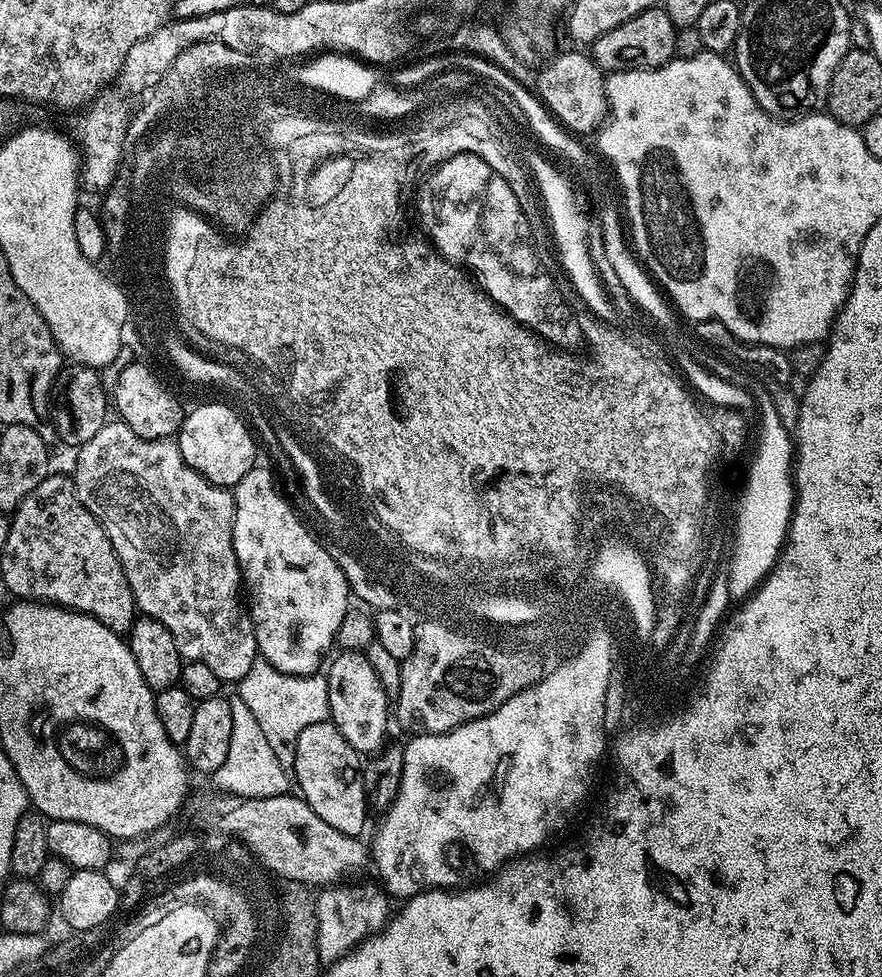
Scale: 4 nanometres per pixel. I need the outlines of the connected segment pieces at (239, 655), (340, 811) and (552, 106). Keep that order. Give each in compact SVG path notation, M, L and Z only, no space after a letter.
M123 422L104 424L102 430L98 430L98 434L94 434L94 438L90 438L90 442L80 445L75 456L74 483L78 498L82 502L82 506L86 506L86 510L90 510L90 514L94 514L94 518L110 538L116 556L120 559L122 570L126 574L126 582L130 586L133 598L136 599L137 609L143 615L162 622L162 626L166 626L166 630L170 630L170 634L174 634L174 642L178 645L180 655L185 661L193 660L210 666L210 670L214 670L214 674L218 674L218 678L222 682L228 682L228 680L239 682L254 666L254 662L258 658L258 649L256 635L252 629L252 617L246 611L245 605L244 608L240 605L242 577L240 563L234 554L234 538L232 537L234 518L236 517L235 495L229 489L219 488L217 484L211 484L209 480L202 478L202 474L195 472L182 458L179 443L173 442L171 439L147 440L134 434L134 430L130 430L130 426L126 426Z
M331 719L314 722L314 726L306 726L306 730L302 730L302 734L298 734L292 772L295 787L300 787L299 795L312 807L314 814L318 814L318 818L322 818L322 822L334 826L334 830L342 830L342 834L347 836L359 837L361 835L360 831L363 830L364 823L368 820L368 812L370 813L368 796L364 792L362 756L361 753L354 750L354 746L350 746L350 742L346 742L346 738L342 738L338 726L334 726Z
M587 51L564 52L549 68L540 72L535 91L549 111L573 134L595 133L610 115L608 95L604 89L605 73Z

